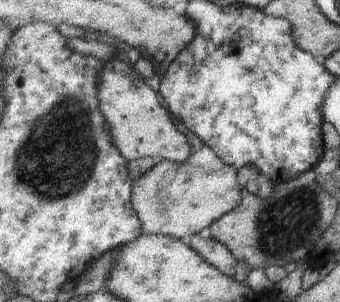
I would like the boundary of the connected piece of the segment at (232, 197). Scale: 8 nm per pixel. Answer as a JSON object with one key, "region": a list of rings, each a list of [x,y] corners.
{"region":[[[209,146],[195,151],[185,162],[158,160],[151,171],[140,176],[132,188],[133,206],[144,224],[144,234],[162,234],[188,240],[193,235],[207,233],[209,226],[240,206],[243,189],[237,184],[237,169],[228,165]]]}

